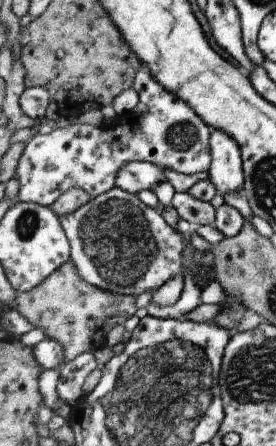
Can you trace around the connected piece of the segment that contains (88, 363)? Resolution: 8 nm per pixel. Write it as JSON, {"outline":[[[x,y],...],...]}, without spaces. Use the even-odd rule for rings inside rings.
{"outline":[[[92,351],[81,354],[73,361],[65,362],[57,386],[59,396],[64,400],[65,406],[70,404],[70,408],[73,408],[77,400],[84,395],[82,393],[84,392],[84,388],[82,388],[84,380],[96,368],[101,368],[101,366]]]}

